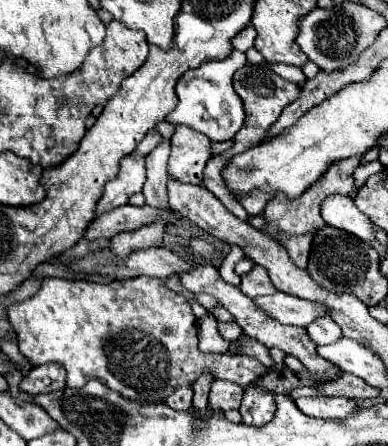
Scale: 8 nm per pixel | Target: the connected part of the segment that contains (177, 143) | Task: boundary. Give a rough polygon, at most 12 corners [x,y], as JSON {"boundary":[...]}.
{"boundary":[[175,126],[167,174],[201,184],[211,140]]}

